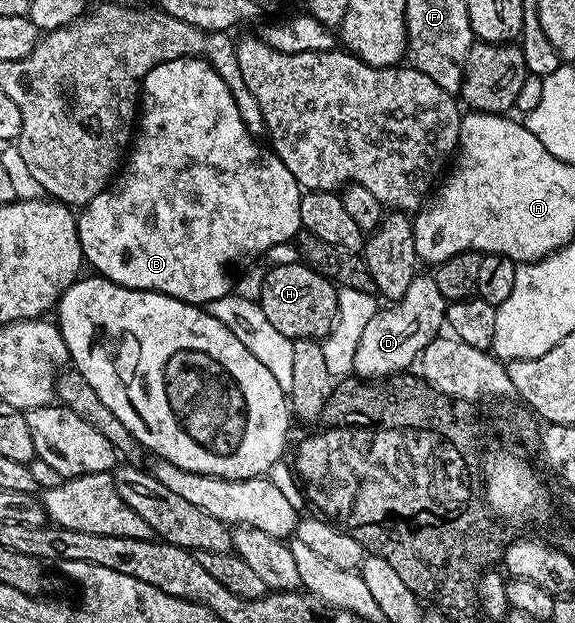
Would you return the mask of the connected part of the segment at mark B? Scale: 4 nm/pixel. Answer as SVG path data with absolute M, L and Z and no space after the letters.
M184 58L161 62L143 80L141 89L141 111L137 116L137 135L129 148L129 155L122 165L121 171L114 177L97 198L93 198L78 213L79 241L83 251L83 259L91 264L98 275L120 284L126 288L140 288L146 292L163 292L178 300L186 300L189 304L206 305L208 300L216 300L232 291L231 279L235 276L235 267L251 260L254 256L262 257L275 243L294 241L298 237L303 223L299 209L301 189L299 183L285 170L285 162L277 158L275 153L259 145L260 141L251 135L245 126L241 114L237 110L237 102L233 102L233 94L229 86L225 86L225 78L209 66L202 58Z

